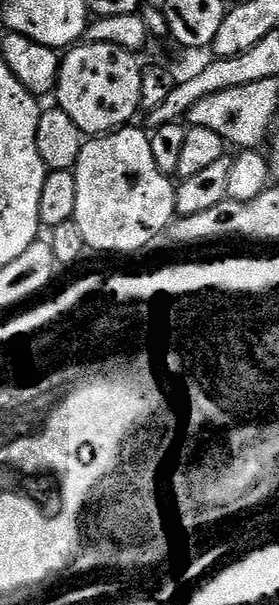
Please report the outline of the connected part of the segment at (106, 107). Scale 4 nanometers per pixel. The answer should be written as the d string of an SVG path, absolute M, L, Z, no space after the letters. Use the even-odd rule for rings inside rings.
M81 43L60 61L60 77L54 93L55 103L89 137L103 136L123 128L141 111L142 64L137 53L113 44Z

